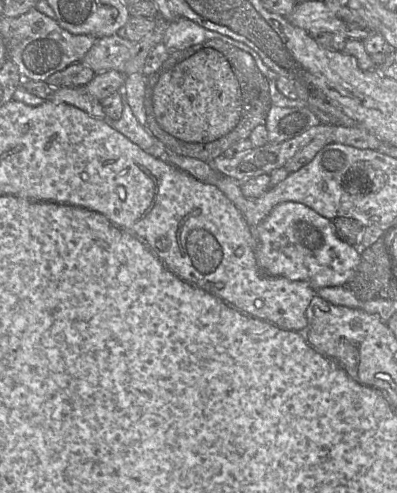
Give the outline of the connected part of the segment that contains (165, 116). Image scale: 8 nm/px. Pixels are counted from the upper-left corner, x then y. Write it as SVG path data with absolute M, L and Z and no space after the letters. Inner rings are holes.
M205 47L164 73L153 89L153 111L159 126L185 142L209 143L238 124L242 112L241 91L226 57Z

